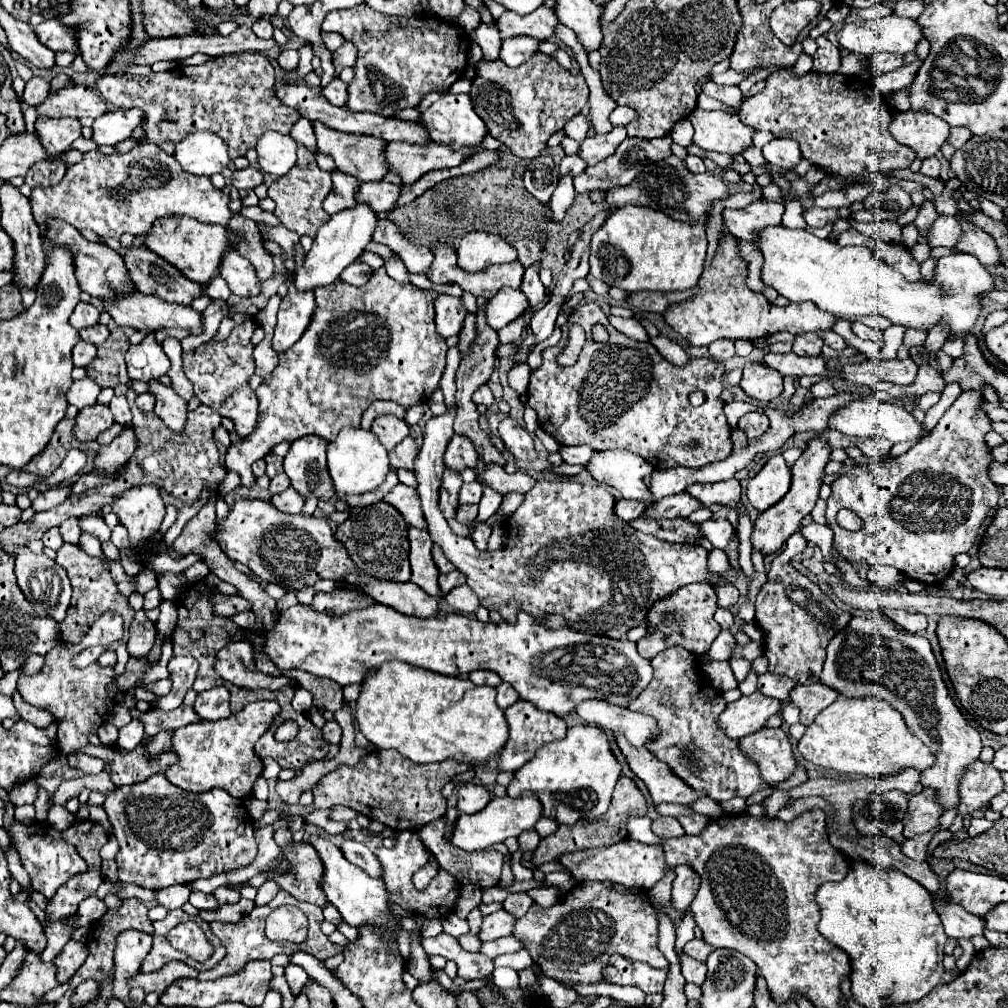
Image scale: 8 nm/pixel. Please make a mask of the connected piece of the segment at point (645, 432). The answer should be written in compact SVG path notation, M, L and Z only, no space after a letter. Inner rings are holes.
M585 303L579 305L567 325L563 325L563 341L559 341L555 347L547 347L541 357L543 363L531 373L527 397L529 405L539 415L539 425L543 431L553 435L561 445L581 445L587 443L597 451L607 449L627 449L643 459L647 459L653 467L669 469L669 467L703 467L713 461L727 459L731 455L731 429L727 425L725 413L723 413L723 401L719 399L721 391L725 389L725 365L715 359L693 359L687 367L675 367L669 361L665 361L651 345L617 345L617 343L595 343L591 341L591 327L595 323L601 323L609 331L609 339L627 339L617 329L611 327L607 315L597 303ZM581 325L587 333L587 341L581 349L581 355L575 365L561 367L557 365L557 355L567 347L569 341L569 327ZM703 389L707 399L701 407L691 407L687 401L687 395L691 391Z

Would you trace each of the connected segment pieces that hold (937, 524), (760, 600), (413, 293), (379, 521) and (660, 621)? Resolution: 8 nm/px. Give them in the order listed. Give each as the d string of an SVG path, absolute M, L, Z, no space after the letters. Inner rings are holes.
M963 391L939 419L931 435L915 443L905 455L857 465L831 483L833 493L827 499L825 519L835 533L835 549L845 561L853 565L893 565L907 577L925 585L939 585L951 575L955 555L967 553L979 541L983 521L989 517L991 509L997 509L1001 499L1001 489L989 477L989 467L995 459L985 435L993 431L993 421L983 411L983 403L985 397L981 391ZM843 507L855 511L863 519L865 525L861 531L847 531L837 525L835 517Z
M777 555L767 573L767 581L761 587L755 601L755 621L765 633L765 655L769 657L769 671L787 675L799 685L817 683L823 663L825 647L847 623L849 615L841 611L831 597L827 597L819 585L801 575L789 559Z
M381 267L373 271L369 283L361 287L337 279L329 287L317 287L315 297L317 313L313 315L309 329L285 355L279 355L279 367L273 377L255 391L259 399L259 421L253 435L241 439L243 443L239 445L231 445L227 451L225 467L241 477L243 487L255 487L257 477L251 473L251 465L255 459L265 457L277 441L295 441L309 433L333 441L343 427L359 427L361 413L365 413L375 399L397 401L403 407L411 407L427 401L429 395L439 389L447 345L445 339L435 333L435 291L425 291L411 283L397 283Z
M381 501L361 509L357 515L349 517L345 523L337 527L335 537L345 545L351 559L365 575L387 581L399 581L399 583L411 579L407 523L405 519L401 519L401 513L393 509L393 505Z
M691 583L691 585L679 587L677 591L673 591L673 595L659 599L647 613L647 625L651 627L651 631L645 633L645 637L637 641L639 655L651 659L659 651L673 647L673 645L679 645L693 655L705 653L705 649L711 647L711 643L721 631L719 623L713 619L715 611L717 611L717 595L713 591L713 585Z

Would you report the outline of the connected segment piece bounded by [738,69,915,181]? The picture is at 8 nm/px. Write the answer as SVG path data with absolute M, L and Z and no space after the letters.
M781 69L767 77L767 87L761 93L742 103L738 115L753 129L795 139L801 145L803 157L815 167L853 181L869 173L907 169L915 159L913 149L889 135L891 107L887 99L879 91L873 91L871 81L857 77L815 71L795 77L791 69Z

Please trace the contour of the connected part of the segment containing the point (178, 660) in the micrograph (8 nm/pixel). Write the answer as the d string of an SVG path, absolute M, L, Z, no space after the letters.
M171 657L167 669L171 679L171 691L169 695L159 697L153 705L163 711L173 711L183 703L185 693L193 687L193 681L197 677L197 661L193 657Z

